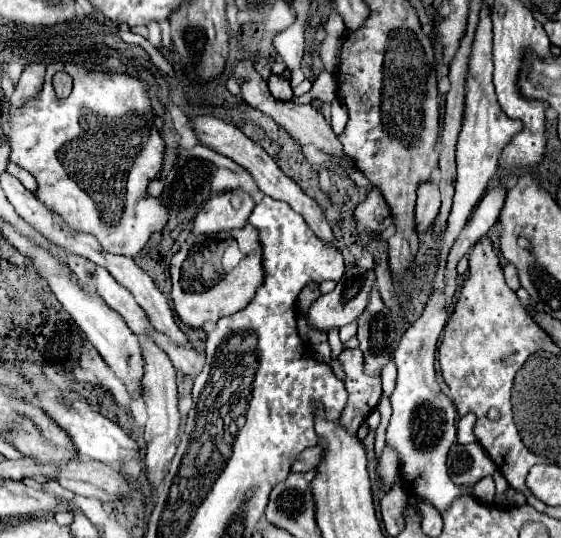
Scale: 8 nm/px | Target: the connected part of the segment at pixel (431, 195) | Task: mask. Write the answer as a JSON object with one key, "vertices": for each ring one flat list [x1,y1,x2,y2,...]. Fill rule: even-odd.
{"vertices":[[424,181,418,185,418,201,416,201,416,229,426,231,440,209,440,189,434,181]]}

